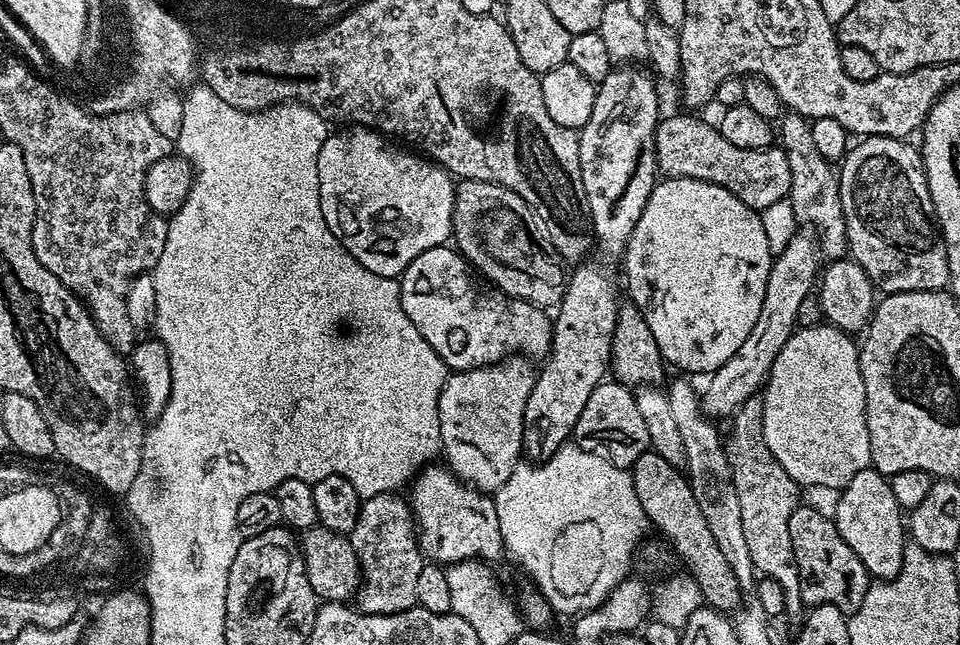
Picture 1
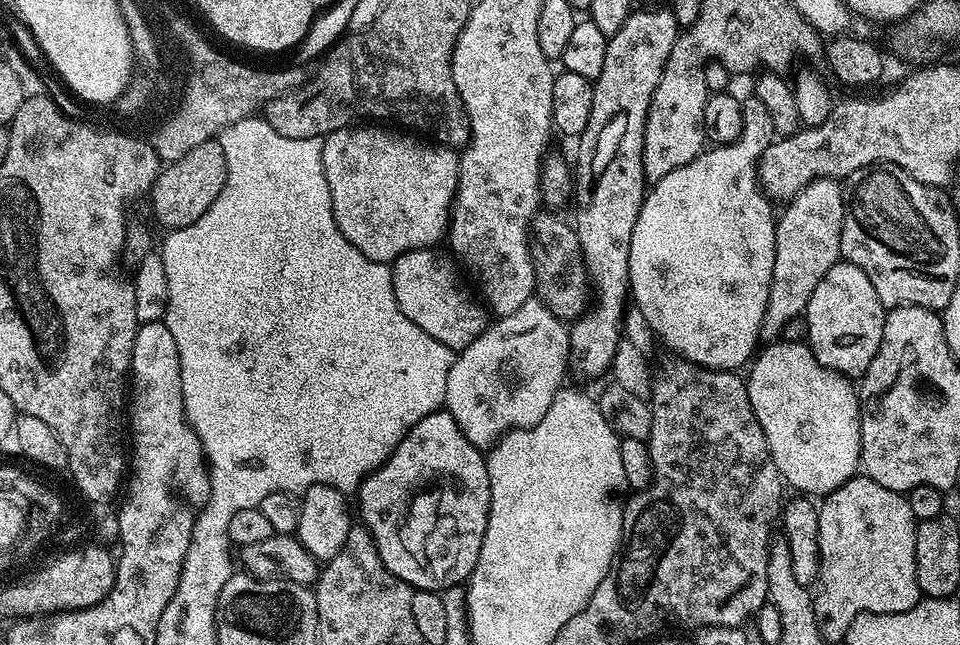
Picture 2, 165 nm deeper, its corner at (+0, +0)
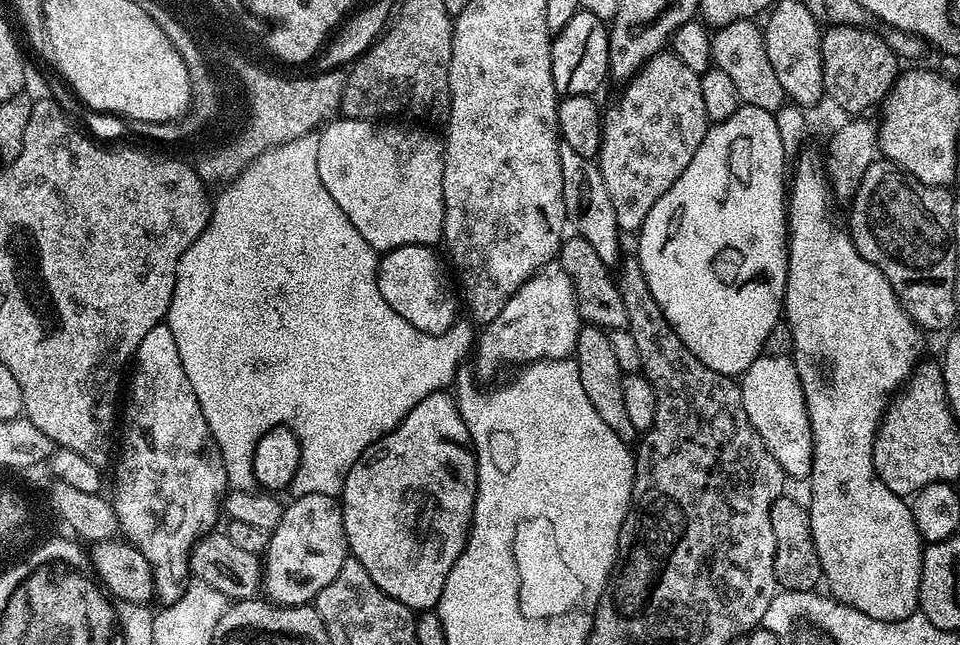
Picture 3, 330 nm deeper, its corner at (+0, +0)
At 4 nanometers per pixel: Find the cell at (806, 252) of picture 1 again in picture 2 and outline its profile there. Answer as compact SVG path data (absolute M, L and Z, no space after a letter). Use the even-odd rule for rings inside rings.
M827 178L810 182L802 191L787 201L788 208L779 213L776 222L776 253L774 254L774 274L770 282L770 298L766 302L766 314L762 318L760 338L764 342L772 342L783 333L786 322L790 318L804 315L810 302L810 294L814 294L814 286L826 278L826 270L833 268L841 259L840 243L842 242L842 226L844 225L844 209L846 207L845 189L840 189L841 181Z

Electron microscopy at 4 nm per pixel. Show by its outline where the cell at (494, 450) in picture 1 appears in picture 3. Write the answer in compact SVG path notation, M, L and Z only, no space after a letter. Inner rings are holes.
M558 262L547 264L517 290L506 306L502 306L502 314L486 325L481 336L479 333L474 348L476 368L480 372L492 372L499 364L523 366L536 360L571 357L575 353L581 327L576 291L570 282L570 274L566 274Z

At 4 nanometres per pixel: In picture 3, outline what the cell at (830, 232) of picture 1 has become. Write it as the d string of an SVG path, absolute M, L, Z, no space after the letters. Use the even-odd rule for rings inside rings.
M735 20L719 25L712 32L712 63L733 80L741 105L758 106L758 110L773 114L785 105L782 82L778 82L778 74L774 74L774 66L770 66L770 54L766 54L764 33L759 23Z

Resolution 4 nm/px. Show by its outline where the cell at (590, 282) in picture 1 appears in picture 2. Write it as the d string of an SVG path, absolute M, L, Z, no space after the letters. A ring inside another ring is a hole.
M671 7L638 8L628 15L626 22L622 22L622 26L614 35L608 37L606 62L592 89L590 122L586 122L586 130L578 138L577 144L580 145L576 148L576 164L574 160L574 201L576 200L577 208L574 227L578 234L578 242L582 246L590 284L594 289L594 303L571 325L568 334L570 368L580 376L600 376L603 372L605 375L611 369L614 350L622 339L624 309L630 300L630 238L634 234L634 222L638 222L638 214L642 210L642 202L646 195L642 162L646 114L650 110L650 98L662 78L662 70L670 58L670 50L674 50L674 42L678 35L678 25Z

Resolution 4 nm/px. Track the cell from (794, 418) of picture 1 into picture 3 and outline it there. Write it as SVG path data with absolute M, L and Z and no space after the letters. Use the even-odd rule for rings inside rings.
M761 354L739 377L742 406L746 406L746 418L758 430L762 442L778 458L785 477L812 475L812 431L806 410L806 398L802 394L802 382L791 356L765 356Z

